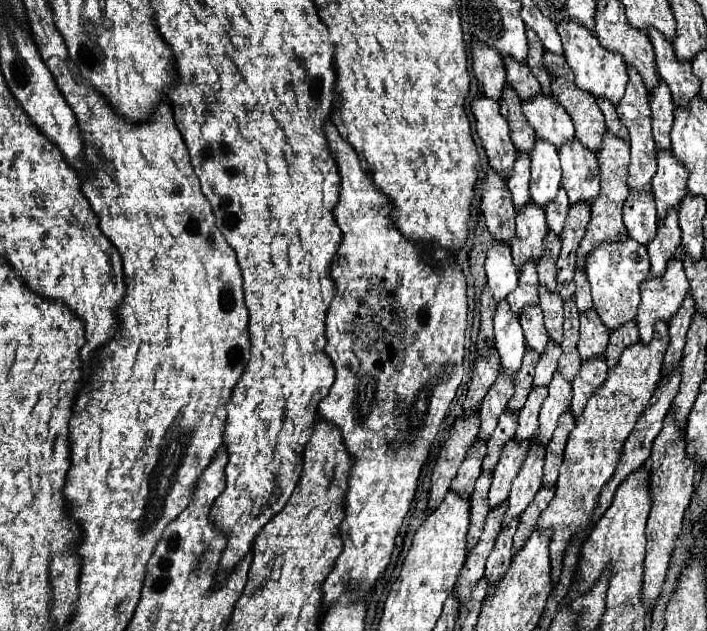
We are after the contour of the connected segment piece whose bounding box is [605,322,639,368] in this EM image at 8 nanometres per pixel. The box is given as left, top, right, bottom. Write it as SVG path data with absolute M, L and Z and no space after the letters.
M629 322L629 324L623 324L621 328L615 328L611 332L611 338L609 338L609 344L607 344L607 352L605 352L607 366L613 368L619 362L621 352L627 346L637 344L637 342L639 342L639 332L637 332L637 324L635 322Z

